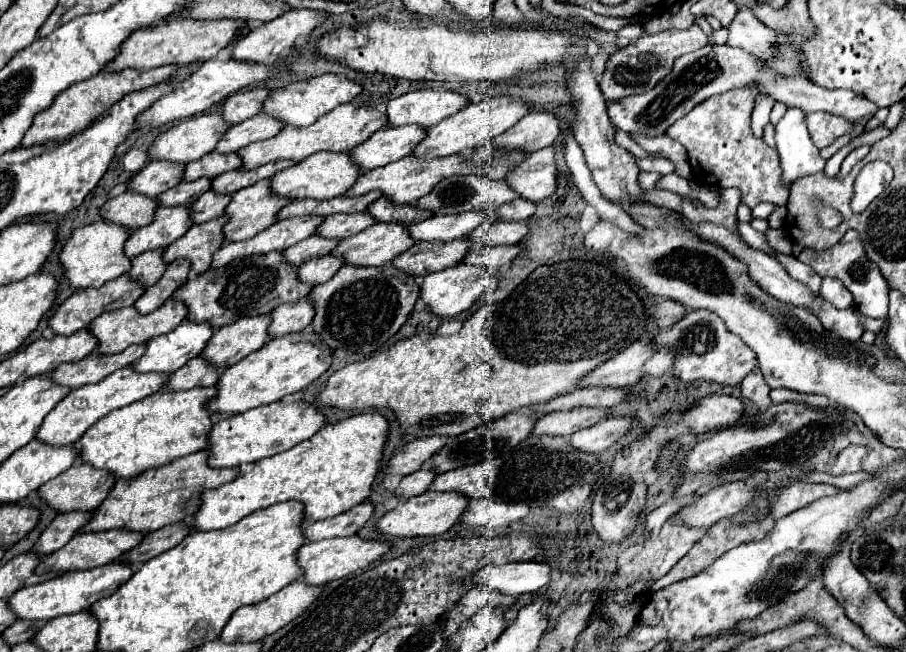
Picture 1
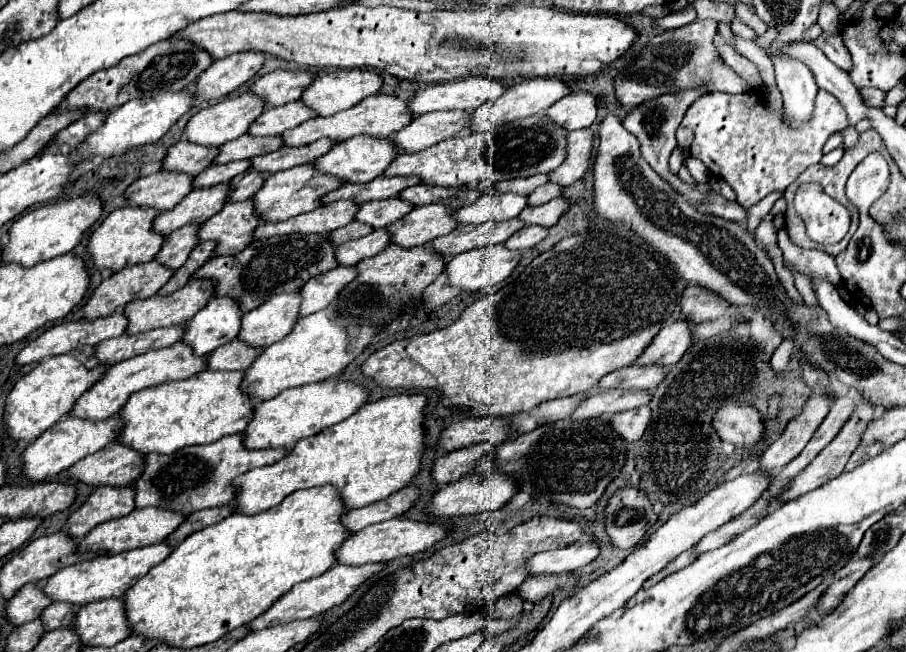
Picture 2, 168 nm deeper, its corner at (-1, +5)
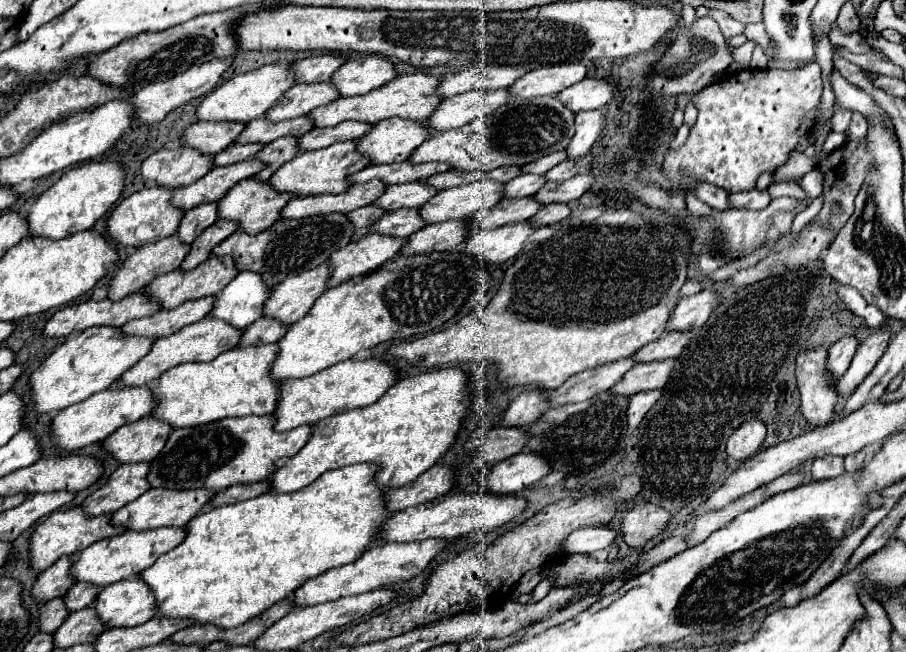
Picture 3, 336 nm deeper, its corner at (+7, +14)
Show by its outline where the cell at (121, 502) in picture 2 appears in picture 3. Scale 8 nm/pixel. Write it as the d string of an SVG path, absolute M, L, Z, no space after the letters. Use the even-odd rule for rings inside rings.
M140 462L140 464L122 464L110 478L108 482L98 488L94 494L90 494L82 508L88 514L112 514L118 508L126 506L128 502L136 500L144 492L150 490L148 484L148 472L150 464Z

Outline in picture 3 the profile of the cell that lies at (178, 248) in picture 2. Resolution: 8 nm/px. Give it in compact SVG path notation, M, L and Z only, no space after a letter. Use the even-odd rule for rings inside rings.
M206 202L198 204L192 210L188 210L180 222L180 228L176 236L182 242L192 244L208 226L212 226L218 220L218 202Z

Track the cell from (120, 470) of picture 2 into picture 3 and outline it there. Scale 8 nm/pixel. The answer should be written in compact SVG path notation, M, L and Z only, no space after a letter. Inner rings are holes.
M146 416L134 424L118 428L104 440L104 448L122 464L152 462L164 448L172 426L154 416Z

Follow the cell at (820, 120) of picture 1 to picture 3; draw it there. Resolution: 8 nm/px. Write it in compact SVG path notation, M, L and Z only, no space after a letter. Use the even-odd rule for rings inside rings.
M816 62L806 64L800 70L740 70L724 76L722 80L706 86L692 100L688 94L678 98L678 108L686 108L690 102L698 106L698 120L690 130L688 140L682 148L666 154L662 174L672 182L674 188L690 192L698 182L708 182L720 186L728 192L744 192L756 188L756 180L766 170L780 168L790 152L796 148L798 140L810 132L816 122L818 106L822 96L820 66Z

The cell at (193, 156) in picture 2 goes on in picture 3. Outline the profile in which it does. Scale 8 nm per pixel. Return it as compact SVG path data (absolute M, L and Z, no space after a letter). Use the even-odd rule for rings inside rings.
M196 122L184 132L184 144L204 154L218 154L236 142L244 122Z

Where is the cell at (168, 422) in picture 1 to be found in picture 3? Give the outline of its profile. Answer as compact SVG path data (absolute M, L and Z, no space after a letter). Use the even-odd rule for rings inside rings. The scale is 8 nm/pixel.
M260 344L228 350L212 362L186 362L174 366L164 372L160 380L152 382L158 400L152 416L166 420L174 428L184 428L216 422L228 416L270 414L276 410L280 400L280 384L270 376L276 354L278 344Z

